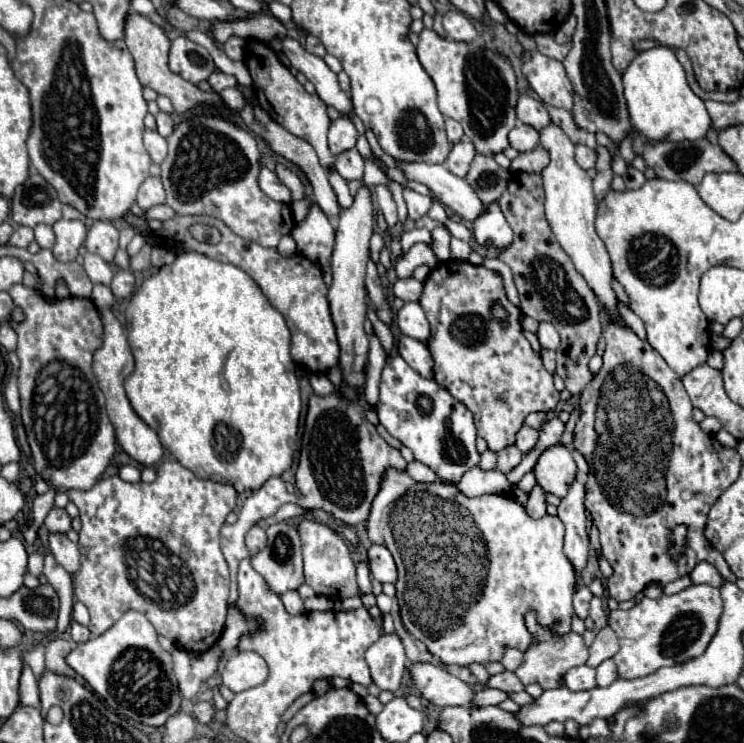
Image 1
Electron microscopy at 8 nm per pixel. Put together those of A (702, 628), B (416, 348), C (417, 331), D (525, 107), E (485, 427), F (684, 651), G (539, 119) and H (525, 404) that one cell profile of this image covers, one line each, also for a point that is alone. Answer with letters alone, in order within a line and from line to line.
A F
B
C
D G
E H

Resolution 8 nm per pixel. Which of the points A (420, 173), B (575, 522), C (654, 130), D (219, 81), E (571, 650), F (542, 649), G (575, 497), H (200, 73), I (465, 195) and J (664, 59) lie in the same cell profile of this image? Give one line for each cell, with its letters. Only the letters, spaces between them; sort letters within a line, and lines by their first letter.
A I
B G
C J
D
E F
H

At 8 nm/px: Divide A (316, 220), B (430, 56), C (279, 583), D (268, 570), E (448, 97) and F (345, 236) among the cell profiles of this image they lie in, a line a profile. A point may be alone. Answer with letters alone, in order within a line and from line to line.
A
B E
C D
F

